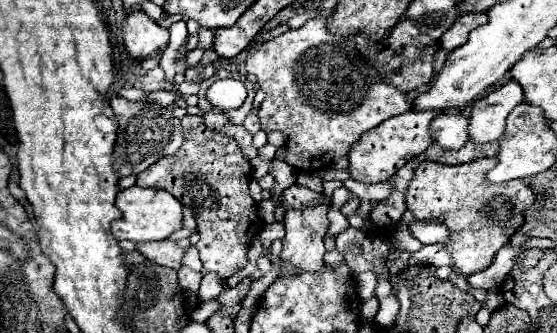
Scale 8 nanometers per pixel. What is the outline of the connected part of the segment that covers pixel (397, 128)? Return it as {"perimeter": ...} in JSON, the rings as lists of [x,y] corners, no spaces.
{"perimeter":[[[406,111],[402,115],[396,115],[394,119],[386,119],[372,131],[366,131],[356,145],[352,145],[352,151],[348,153],[348,173],[354,181],[358,183],[380,183],[388,181],[408,159],[420,155],[422,151],[428,149],[432,143],[430,135],[430,121],[438,115],[440,111]]]}

